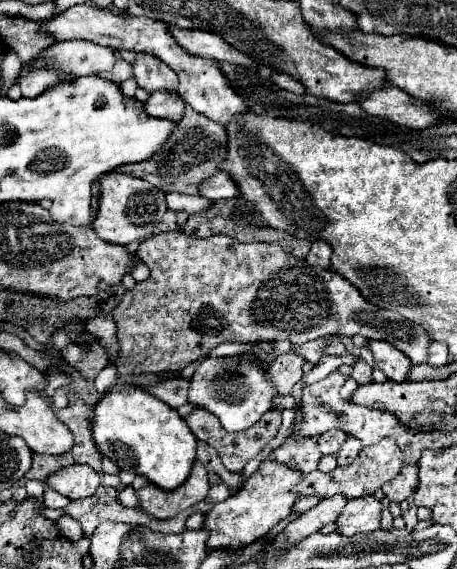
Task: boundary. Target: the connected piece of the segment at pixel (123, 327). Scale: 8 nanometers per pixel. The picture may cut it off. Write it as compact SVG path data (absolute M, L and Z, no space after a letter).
M164 232L164 234L156 234L150 236L146 240L142 240L134 252L148 268L150 268L150 278L144 282L136 282L134 288L126 290L120 304L114 308L112 318L116 322L118 328L118 344L120 344L120 364L118 364L118 374L122 376L122 382L132 382L130 376L132 374L142 374L142 372L168 372L168 370L184 370L188 364L192 364L194 360L206 356L208 352L212 352L216 346L224 344L224 342L244 342L244 344L254 344L254 342L262 342L262 340L288 340L292 344L306 344L310 340L318 340L322 336L334 334L334 336L364 336L368 340L384 340L390 342L392 346L396 346L398 350L402 350L412 364L422 364L426 362L428 356L428 344L430 338L428 334L414 322L406 320L404 316L400 316L394 310L384 310L378 308L374 304L370 304L366 298L362 298L362 294L358 294L358 288L354 284L350 284L348 280L344 280L338 272L334 272L332 268L318 268L318 266L310 266L306 260L300 260L288 252L284 252L278 244L264 244L264 242L252 242L252 244L240 244L230 236L210 236L210 238L192 238L186 236L182 232Z

